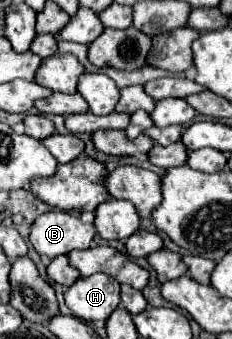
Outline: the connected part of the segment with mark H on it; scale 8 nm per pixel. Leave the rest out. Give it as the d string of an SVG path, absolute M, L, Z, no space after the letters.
M103 273L81 277L65 291L65 303L71 313L83 321L107 321L121 303L119 283L115 283L111 275Z

